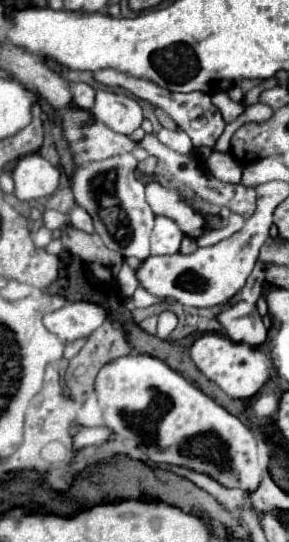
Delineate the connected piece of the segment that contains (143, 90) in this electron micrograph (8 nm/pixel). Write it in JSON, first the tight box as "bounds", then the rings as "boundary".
{"bounds":[96,68,226,148],"boundary":[[[106,68],[106,70],[100,70],[96,72],[96,80],[106,84],[106,86],[122,86],[126,90],[130,90],[132,94],[136,94],[138,98],[142,100],[148,100],[150,104],[156,104],[160,106],[164,112],[168,112],[172,116],[172,120],[178,124],[178,128],[182,128],[194,146],[208,146],[208,148],[214,148],[216,146],[216,140],[220,138],[220,134],[224,132],[226,128],[226,120],[222,118],[220,110],[212,104],[210,100],[210,94],[206,92],[188,92],[188,94],[182,94],[182,92],[170,92],[146,78],[136,78],[136,76],[128,76],[128,74],[122,74],[122,72],[116,72],[112,68]]]}

